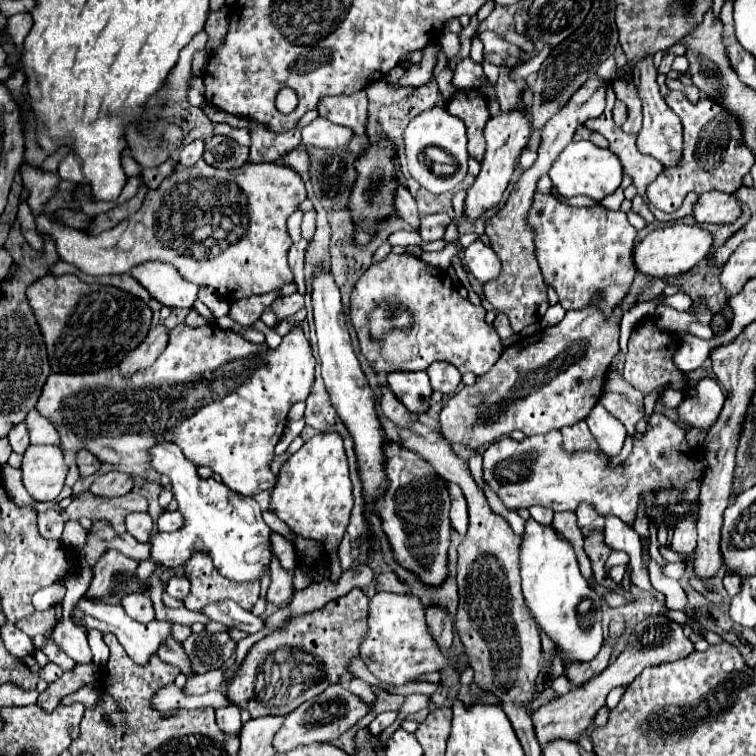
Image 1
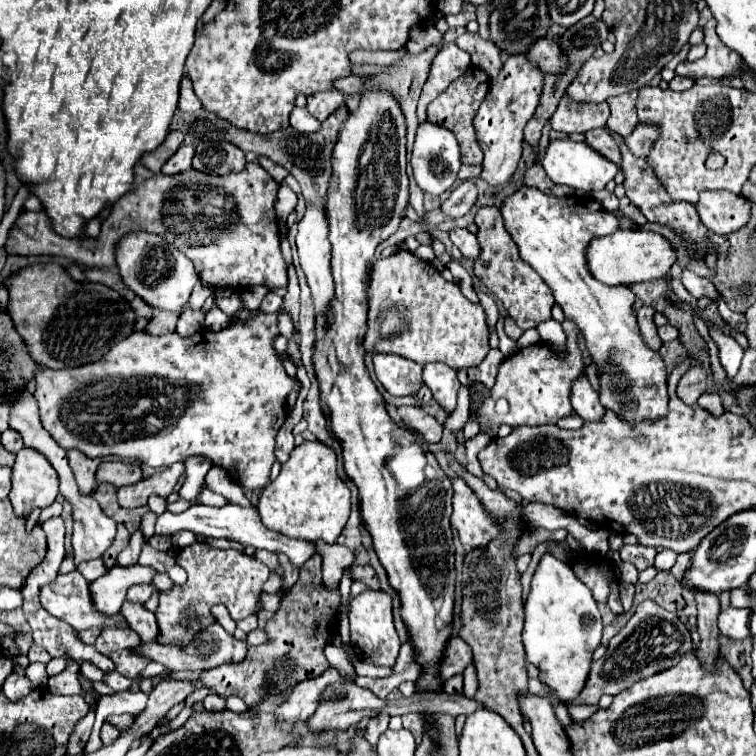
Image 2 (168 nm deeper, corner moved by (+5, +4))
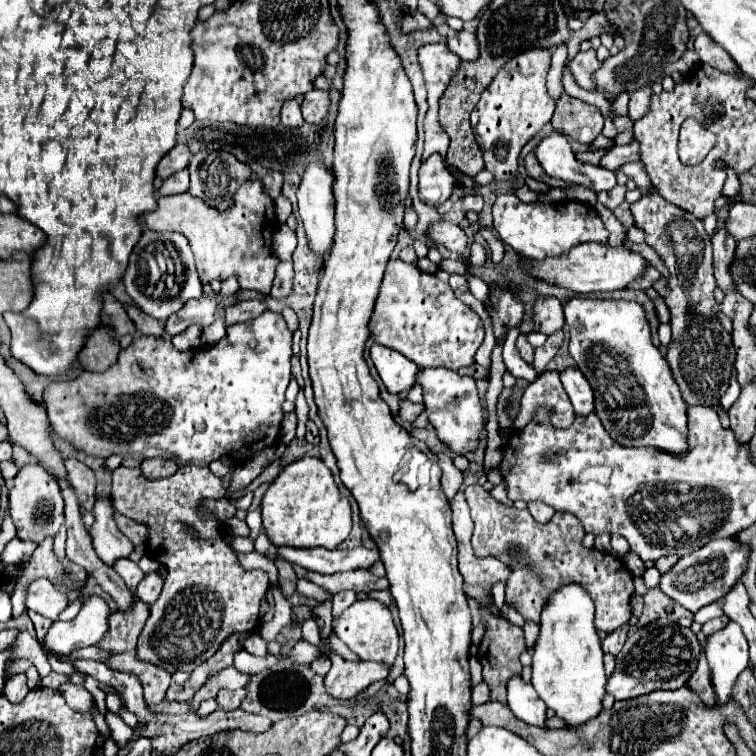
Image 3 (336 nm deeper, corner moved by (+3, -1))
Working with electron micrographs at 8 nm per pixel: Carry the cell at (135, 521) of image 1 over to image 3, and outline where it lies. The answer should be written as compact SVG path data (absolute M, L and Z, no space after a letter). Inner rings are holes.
M118 559L114 563L114 569L124 579L124 583L128 583L128 589L132 589L132 593L136 593L136 587L138 587L140 579L144 577L144 573L138 567L138 563L134 563L130 559Z

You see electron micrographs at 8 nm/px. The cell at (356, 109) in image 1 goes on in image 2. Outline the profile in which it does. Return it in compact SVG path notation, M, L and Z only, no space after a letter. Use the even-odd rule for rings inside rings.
M328 90L328 92L316 92L312 96L308 96L308 112L318 118L320 122L324 122L334 110L338 110L338 106L344 104L344 92L340 90Z

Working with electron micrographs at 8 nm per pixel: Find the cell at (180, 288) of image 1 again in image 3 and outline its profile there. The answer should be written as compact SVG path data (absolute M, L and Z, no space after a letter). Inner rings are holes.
M144 231L140 241L136 243L126 273L124 273L124 287L136 307L140 307L146 315L166 321L170 315L180 311L180 307L202 295L202 283L196 273L194 255L190 251L188 241L180 233L156 233Z

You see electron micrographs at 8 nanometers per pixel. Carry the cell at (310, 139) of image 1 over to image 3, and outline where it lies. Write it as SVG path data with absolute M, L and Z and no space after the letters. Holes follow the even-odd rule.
M296 99L284 101L280 117L282 117L282 125L286 125L286 127L298 127L298 125L304 123L304 119L300 115L300 105L298 105Z

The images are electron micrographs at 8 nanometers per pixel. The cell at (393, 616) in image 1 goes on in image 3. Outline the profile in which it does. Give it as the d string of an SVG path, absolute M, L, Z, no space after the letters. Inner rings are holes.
M360 599L350 605L342 615L332 623L334 633L364 661L380 661L380 663L394 663L398 653L398 631L392 621L392 615L386 605L376 599Z

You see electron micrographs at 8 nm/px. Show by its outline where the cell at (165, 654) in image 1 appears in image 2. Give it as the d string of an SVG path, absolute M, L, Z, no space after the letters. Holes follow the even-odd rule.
M124 602L120 612L124 614L124 618L128 620L130 628L142 638L142 642L150 642L158 638L158 624L156 624L156 616L146 610L142 604L134 604L134 602Z

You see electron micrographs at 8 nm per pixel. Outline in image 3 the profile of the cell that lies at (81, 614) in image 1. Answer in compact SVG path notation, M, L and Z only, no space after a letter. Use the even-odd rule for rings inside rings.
M36 579L36 581L32 581L28 585L28 591L26 591L26 609L36 611L36 613L56 621L58 615L66 607L68 607L66 595L60 593L48 579Z

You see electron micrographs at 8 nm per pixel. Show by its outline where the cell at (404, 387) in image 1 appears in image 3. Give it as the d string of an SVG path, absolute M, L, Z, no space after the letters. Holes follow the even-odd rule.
M374 343L370 347L370 357L376 365L380 379L384 381L384 385L390 393L404 397L412 389L412 385L416 381L416 373L418 373L416 363L412 363L402 353L394 351L390 347L384 347L380 343Z

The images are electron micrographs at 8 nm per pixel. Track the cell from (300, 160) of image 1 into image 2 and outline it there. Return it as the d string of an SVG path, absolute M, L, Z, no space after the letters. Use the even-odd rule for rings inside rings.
M260 158L258 162L260 162L260 166L262 166L276 182L282 182L282 180L288 176L288 172L286 172L282 166L278 166L276 162L270 162L270 158Z

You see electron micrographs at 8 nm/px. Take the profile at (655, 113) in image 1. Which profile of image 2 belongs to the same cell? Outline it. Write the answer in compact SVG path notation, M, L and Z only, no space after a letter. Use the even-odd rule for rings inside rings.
M636 124L634 132L626 138L626 146L628 150L638 156L638 158L646 158L646 154L650 152L650 146L654 144L654 138L658 138L658 126L650 126L648 124Z

